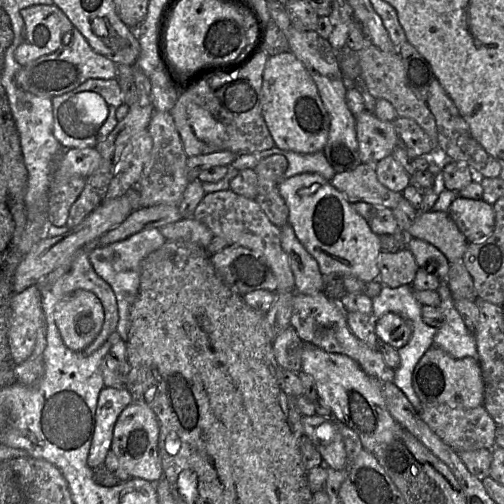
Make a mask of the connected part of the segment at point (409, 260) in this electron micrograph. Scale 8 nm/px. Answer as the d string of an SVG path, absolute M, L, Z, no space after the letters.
M409 249L398 252L381 252L378 257L379 281L382 285L396 288L411 285L419 266Z

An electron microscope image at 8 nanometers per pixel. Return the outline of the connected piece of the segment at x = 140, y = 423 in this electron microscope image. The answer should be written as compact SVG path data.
M133 400L119 415L113 430L111 451L118 458L120 467L131 478L156 483L163 478L158 451L159 423L154 412L144 402Z

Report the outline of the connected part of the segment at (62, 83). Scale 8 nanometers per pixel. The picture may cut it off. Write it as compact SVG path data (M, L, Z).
M75 27L71 34L72 40L69 45L21 65L14 75L15 84L26 92L53 98L74 90L88 79L115 79L116 64L96 53Z

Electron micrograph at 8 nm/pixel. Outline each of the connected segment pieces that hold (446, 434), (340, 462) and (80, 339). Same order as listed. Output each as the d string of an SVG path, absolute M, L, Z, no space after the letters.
M422 404L418 411L429 428L448 446L457 452L486 448L493 450L497 424L484 406L472 409L451 407L447 404Z
M320 415L303 416L302 424L307 436L318 449L323 464L340 470L346 463L346 449L337 420Z
M78 289L57 303L54 320L64 345L82 352L100 333L104 311L92 292Z

